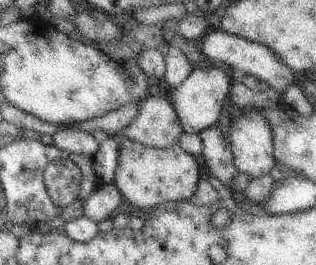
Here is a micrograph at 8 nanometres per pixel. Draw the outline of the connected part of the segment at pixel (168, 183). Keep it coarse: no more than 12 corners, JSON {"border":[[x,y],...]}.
{"border":[[119,140],[114,186],[140,209],[189,200],[202,169],[179,145]]}

